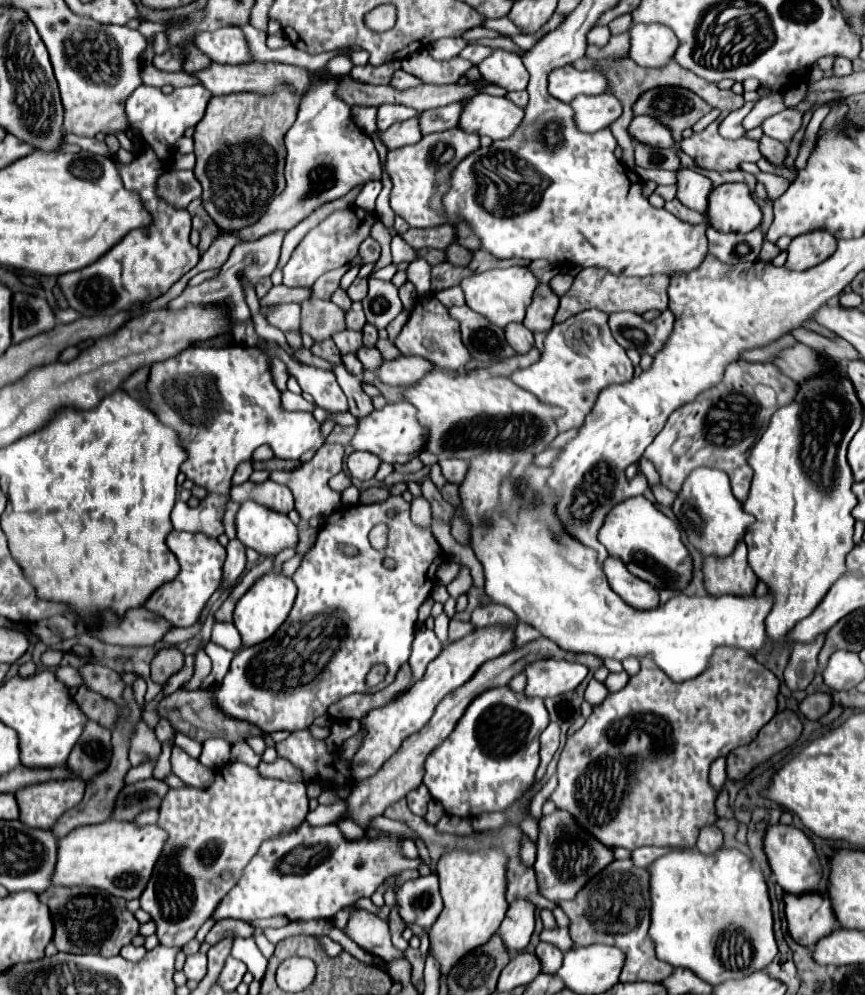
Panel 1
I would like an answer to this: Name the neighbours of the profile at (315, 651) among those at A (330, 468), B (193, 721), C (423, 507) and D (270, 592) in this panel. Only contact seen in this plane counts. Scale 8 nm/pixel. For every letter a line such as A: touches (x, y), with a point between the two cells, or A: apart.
A: touches (335, 510)
B: touches (235, 717)
C: touches (415, 520)
D: touches (285, 618)

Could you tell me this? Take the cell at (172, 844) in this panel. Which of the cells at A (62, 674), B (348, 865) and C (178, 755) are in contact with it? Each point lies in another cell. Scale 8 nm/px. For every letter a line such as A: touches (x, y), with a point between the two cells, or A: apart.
A: apart
B: touches (249, 864)
C: touches (203, 786)

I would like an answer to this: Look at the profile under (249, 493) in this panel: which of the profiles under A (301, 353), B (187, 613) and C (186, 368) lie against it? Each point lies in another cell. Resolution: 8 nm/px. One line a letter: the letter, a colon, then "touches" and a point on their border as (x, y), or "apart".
A: apart
B: apart
C: touches (228, 492)

